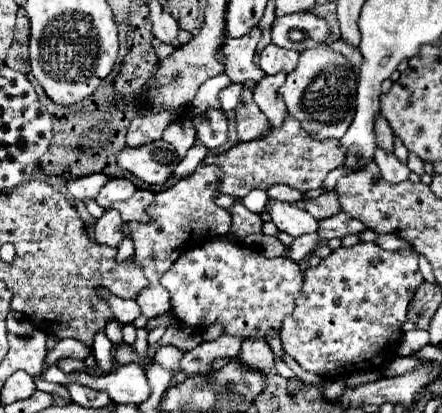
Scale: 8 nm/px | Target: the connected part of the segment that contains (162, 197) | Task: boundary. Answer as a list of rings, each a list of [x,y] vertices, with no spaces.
[[[200,164],[194,174],[178,180],[176,184],[160,190],[154,196],[154,202],[146,208],[150,222],[128,224],[132,240],[134,240],[136,262],[142,264],[144,276],[150,282],[146,292],[142,292],[142,296],[138,296],[136,300],[144,316],[156,318],[170,310],[170,292],[162,288],[160,278],[178,260],[178,256],[182,256],[190,248],[196,248],[198,244],[212,240],[202,236],[226,236],[230,232],[230,224],[232,224],[230,214],[224,208],[214,204],[214,194],[218,192],[218,178],[222,176],[220,172],[222,170],[218,166]]]

